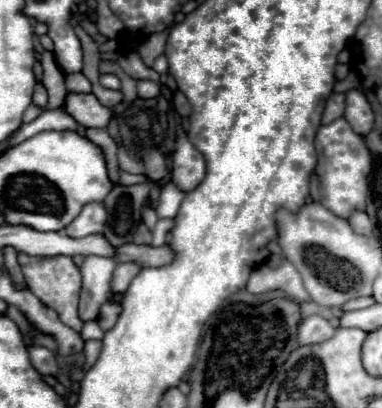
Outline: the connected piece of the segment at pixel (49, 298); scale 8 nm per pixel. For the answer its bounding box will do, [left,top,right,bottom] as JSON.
[21,255,83,331]

